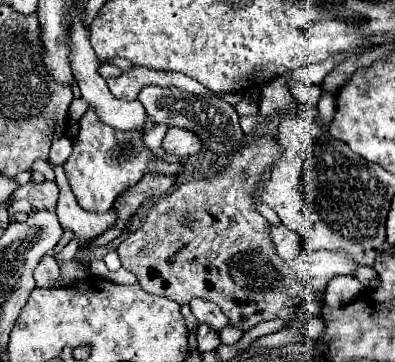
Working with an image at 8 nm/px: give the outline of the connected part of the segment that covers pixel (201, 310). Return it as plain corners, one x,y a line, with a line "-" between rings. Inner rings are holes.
194,298
190,302
190,308
192,308
192,314
196,316
196,320
200,324
210,324
212,328
218,328
222,330
224,326
228,326
228,318
224,316
224,312
210,300
202,300
202,298

